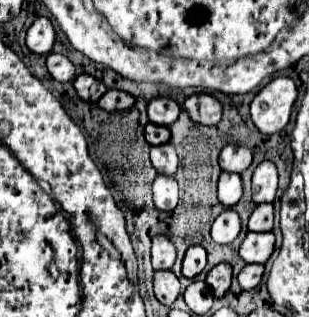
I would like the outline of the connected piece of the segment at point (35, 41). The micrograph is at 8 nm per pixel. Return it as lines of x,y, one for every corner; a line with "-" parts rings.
38,18
26,32
26,46
36,54
50,54
56,40
54,26
48,18

